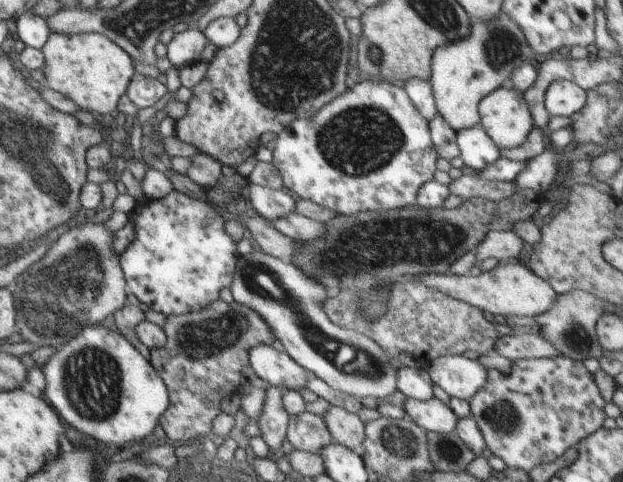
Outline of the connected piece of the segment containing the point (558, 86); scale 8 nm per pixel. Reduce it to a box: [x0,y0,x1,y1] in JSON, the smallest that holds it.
[544,80,586,116]

